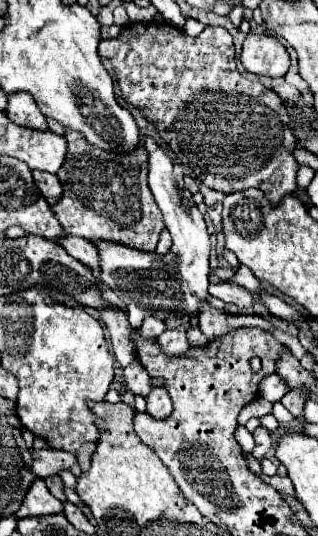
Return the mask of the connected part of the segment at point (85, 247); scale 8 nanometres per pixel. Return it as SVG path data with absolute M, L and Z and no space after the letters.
M72 235L64 237L64 241L58 241L58 243L68 251L68 255L72 255L80 263L88 265L94 273L100 271L100 253L94 243L84 241L82 237L72 237Z

